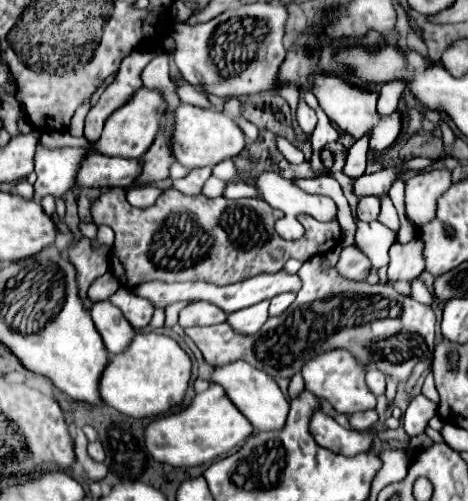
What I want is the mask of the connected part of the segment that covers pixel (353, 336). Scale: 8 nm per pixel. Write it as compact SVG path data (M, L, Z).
M322 255L310 257L300 267L298 277L302 279L302 289L296 301L280 317L270 317L256 335L236 335L228 323L188 327L186 335L212 367L246 361L268 375L286 379L300 371L302 363L316 355L316 351L326 351L328 347L344 347L356 359L372 361L376 369L392 375L396 383L406 381L416 363L432 357L436 313L430 305L418 303L410 295L400 295L390 285L346 283L336 269L322 267Z

